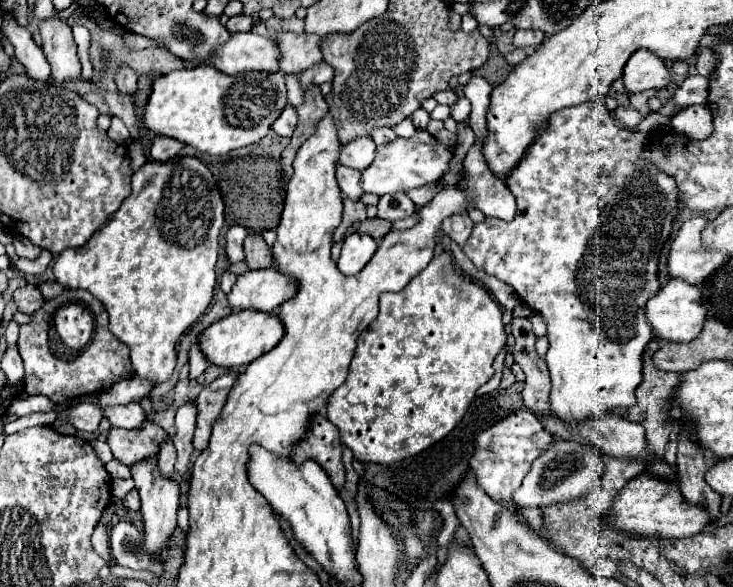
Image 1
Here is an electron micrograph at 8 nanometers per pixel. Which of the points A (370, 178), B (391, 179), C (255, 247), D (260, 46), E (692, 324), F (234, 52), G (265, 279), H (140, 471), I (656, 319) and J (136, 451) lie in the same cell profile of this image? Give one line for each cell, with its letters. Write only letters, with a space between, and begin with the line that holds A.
A B
C
D F
E I
G
H
J

